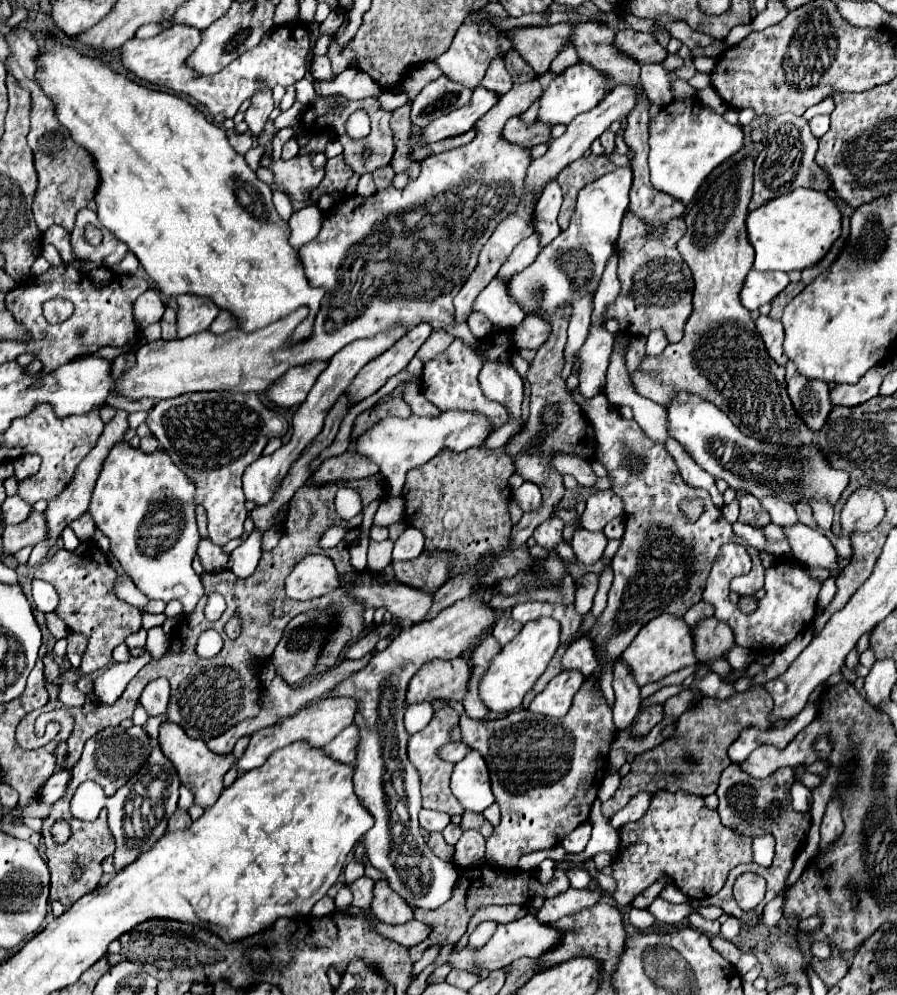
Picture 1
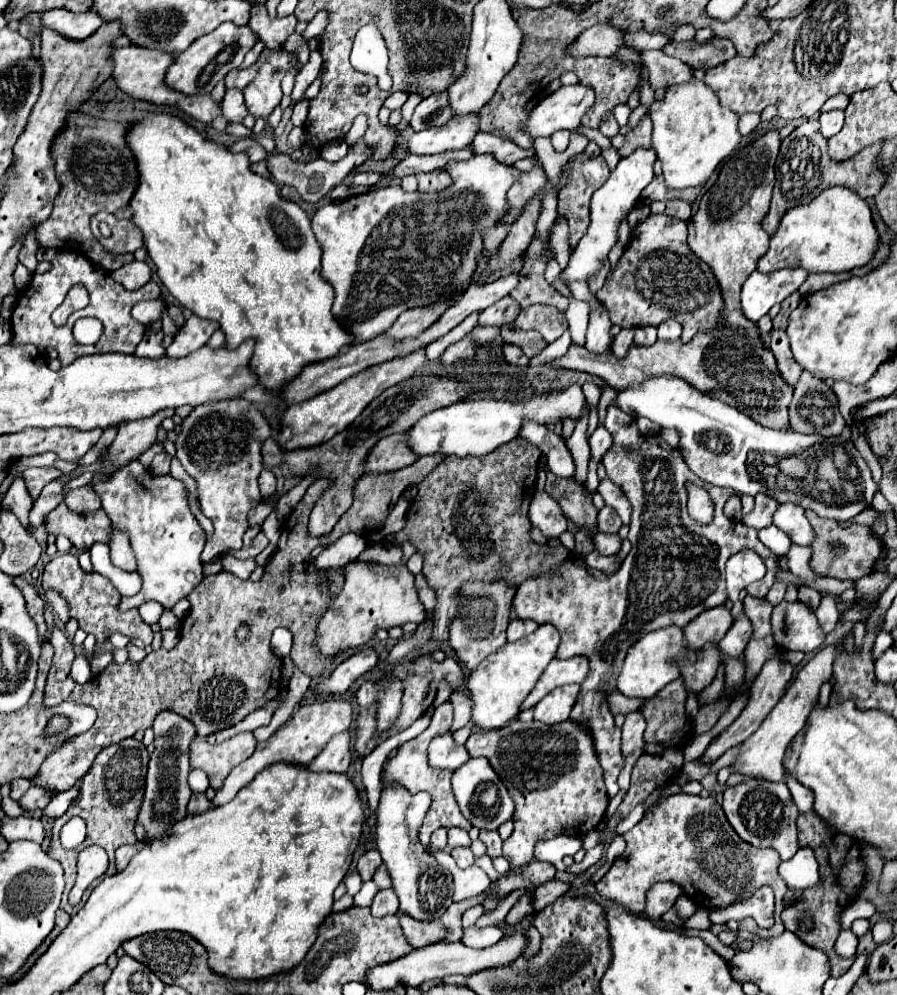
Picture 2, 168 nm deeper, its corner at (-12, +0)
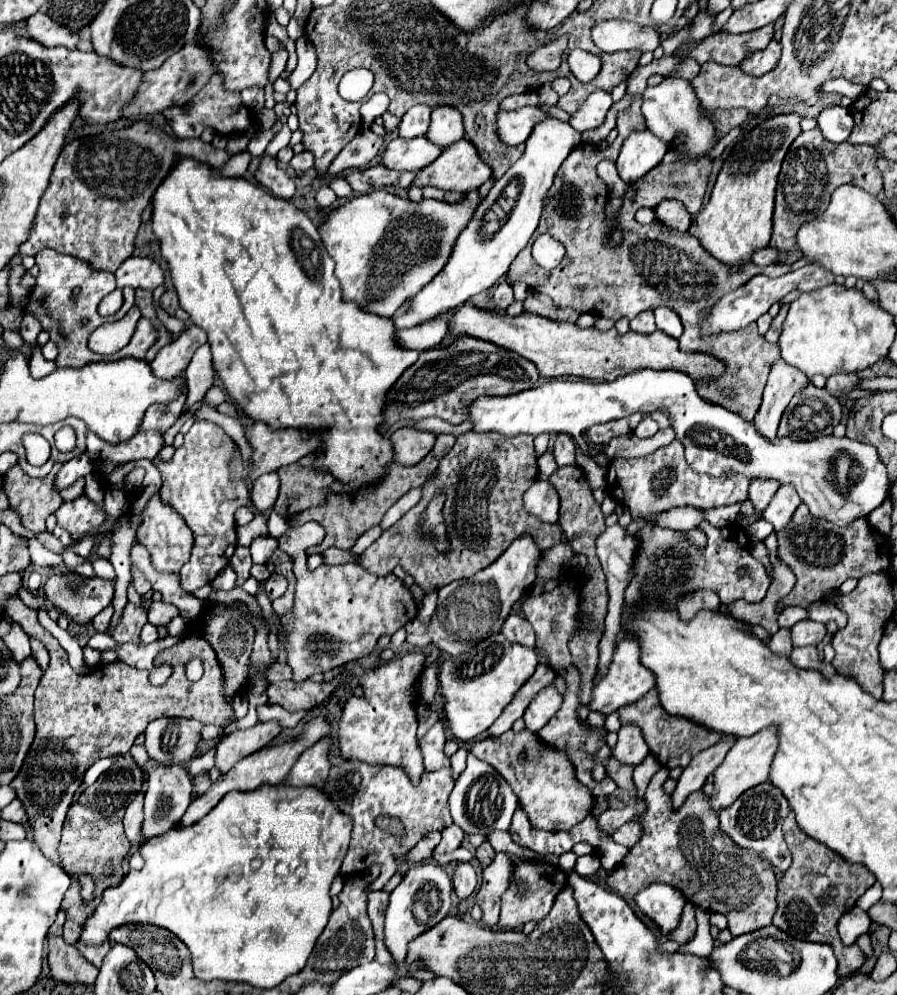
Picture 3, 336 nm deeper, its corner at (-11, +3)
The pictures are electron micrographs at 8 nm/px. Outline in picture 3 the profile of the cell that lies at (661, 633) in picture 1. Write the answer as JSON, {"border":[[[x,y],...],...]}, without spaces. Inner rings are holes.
{"border":[[[623,639],[617,649],[615,649],[615,655],[613,655],[613,661],[609,665],[609,673],[595,681],[595,689],[593,689],[593,699],[589,703],[589,707],[593,711],[601,711],[605,715],[617,711],[619,707],[627,705],[627,703],[633,703],[637,699],[641,699],[649,689],[655,687],[655,679],[653,679],[653,671],[649,671],[647,667],[643,667],[641,663],[641,649],[639,649],[639,641],[637,639]]]}

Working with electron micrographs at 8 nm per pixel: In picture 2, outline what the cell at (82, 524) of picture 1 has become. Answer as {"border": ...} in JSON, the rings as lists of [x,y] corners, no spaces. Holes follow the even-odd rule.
{"border":[[[82,486],[82,488],[76,488],[76,490],[70,490],[64,498],[66,506],[74,512],[80,512],[80,514],[86,514],[88,512],[95,512],[100,510],[100,498],[98,494],[94,492],[92,486]]]}

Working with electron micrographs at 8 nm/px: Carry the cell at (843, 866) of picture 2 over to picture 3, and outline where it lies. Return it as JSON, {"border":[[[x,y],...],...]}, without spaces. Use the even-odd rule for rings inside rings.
{"border":[[[793,811],[783,823],[785,841],[793,853],[791,867],[783,873],[779,879],[779,895],[777,895],[777,913],[773,917],[773,925],[777,925],[781,931],[791,935],[793,939],[803,941],[815,941],[815,943],[827,943],[833,947],[835,957],[839,961],[837,975],[839,979],[845,979],[853,973],[857,973],[865,961],[863,951],[857,945],[843,945],[837,933],[837,923],[841,915],[849,911],[851,905],[875,883],[873,873],[869,873],[867,867],[849,863],[841,859],[841,855],[835,855],[833,849],[825,847],[823,843],[813,841],[813,837],[805,835],[795,821]]]}

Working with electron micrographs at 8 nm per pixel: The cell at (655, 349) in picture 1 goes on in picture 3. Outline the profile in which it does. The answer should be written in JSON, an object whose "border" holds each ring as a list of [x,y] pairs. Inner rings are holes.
{"border":[[[657,307],[655,311],[655,323],[657,323],[657,329],[679,339],[681,333],[683,333],[683,325],[681,325],[681,319],[675,311],[667,309],[667,307]]]}

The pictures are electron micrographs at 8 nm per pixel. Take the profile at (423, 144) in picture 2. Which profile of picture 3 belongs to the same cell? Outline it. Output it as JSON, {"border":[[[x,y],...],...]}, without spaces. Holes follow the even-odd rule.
{"border":[[[425,135],[417,139],[399,139],[395,137],[385,153],[383,153],[383,163],[389,169],[399,169],[399,171],[419,171],[433,163],[439,155],[443,153],[443,147],[437,147],[425,139]]]}

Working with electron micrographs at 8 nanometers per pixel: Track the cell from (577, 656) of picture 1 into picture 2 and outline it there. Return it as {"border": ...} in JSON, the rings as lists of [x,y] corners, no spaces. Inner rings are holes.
{"border":[[[568,658],[568,660],[552,660],[532,692],[526,696],[526,700],[520,706],[520,712],[526,708],[536,706],[538,700],[542,700],[548,692],[554,688],[566,686],[566,684],[580,684],[582,678],[586,678],[586,658]]]}

